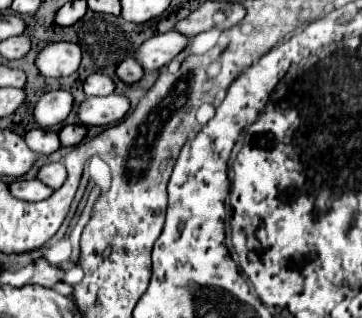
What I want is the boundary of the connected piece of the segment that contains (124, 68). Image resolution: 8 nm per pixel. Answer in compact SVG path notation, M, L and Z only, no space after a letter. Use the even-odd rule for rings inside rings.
M129 57L117 67L117 75L125 83L137 83L143 77L143 67L135 57Z

